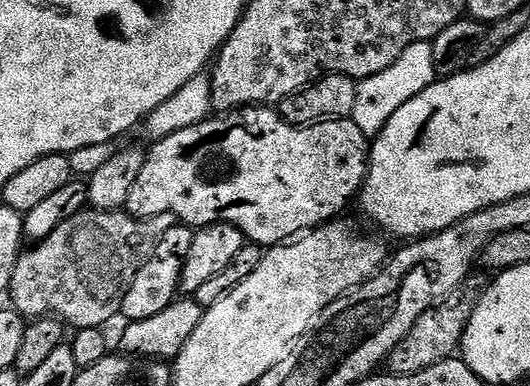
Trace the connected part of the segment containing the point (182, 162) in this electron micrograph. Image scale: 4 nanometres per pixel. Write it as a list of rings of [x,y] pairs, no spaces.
[[[269,106],[264,107],[240,107],[236,111],[215,114],[202,123],[180,129],[180,133],[172,133],[168,137],[157,140],[154,148],[146,151],[144,169],[140,169],[140,177],[136,177],[136,185],[132,185],[132,193],[128,197],[125,210],[135,219],[147,219],[153,215],[172,215],[175,220],[181,221],[185,226],[207,227],[213,223],[227,223],[236,229],[240,229],[247,240],[257,243],[263,248],[269,249],[293,240],[303,233],[309,232],[315,227],[320,227],[339,218],[338,215],[350,202],[355,202],[356,196],[362,190],[362,182],[366,179],[366,172],[370,166],[370,148],[368,136],[354,124],[353,118],[349,119],[325,119],[322,123],[312,123],[308,127],[293,127],[285,123],[277,110]]]

